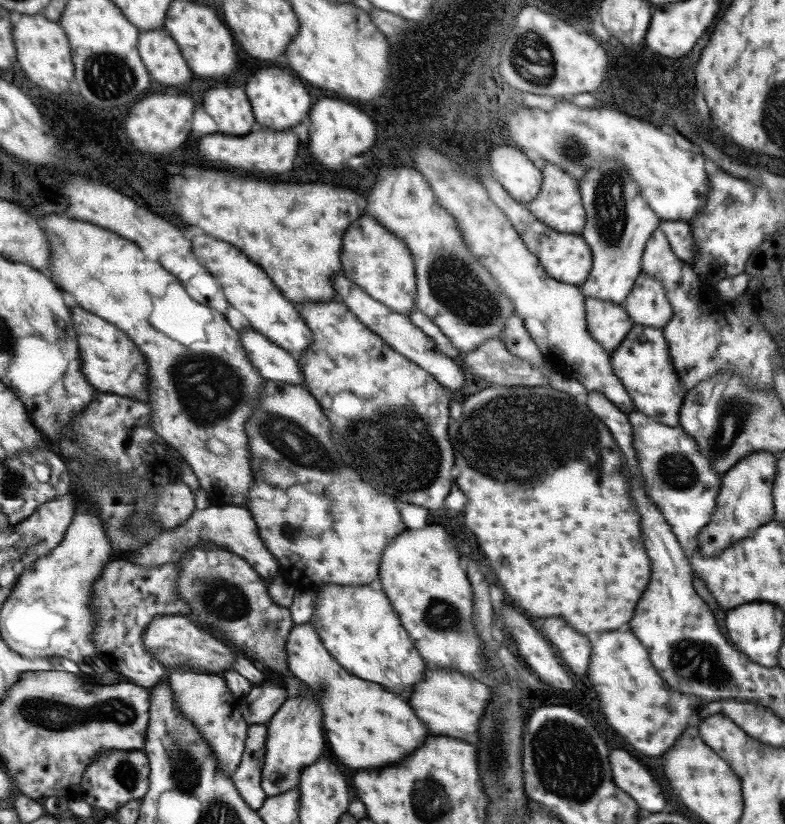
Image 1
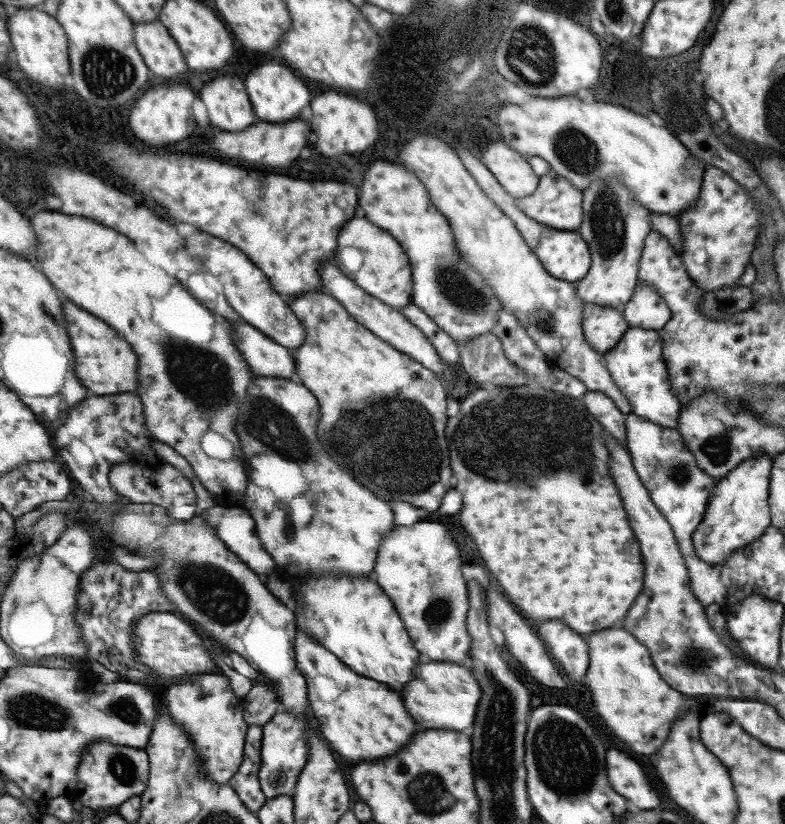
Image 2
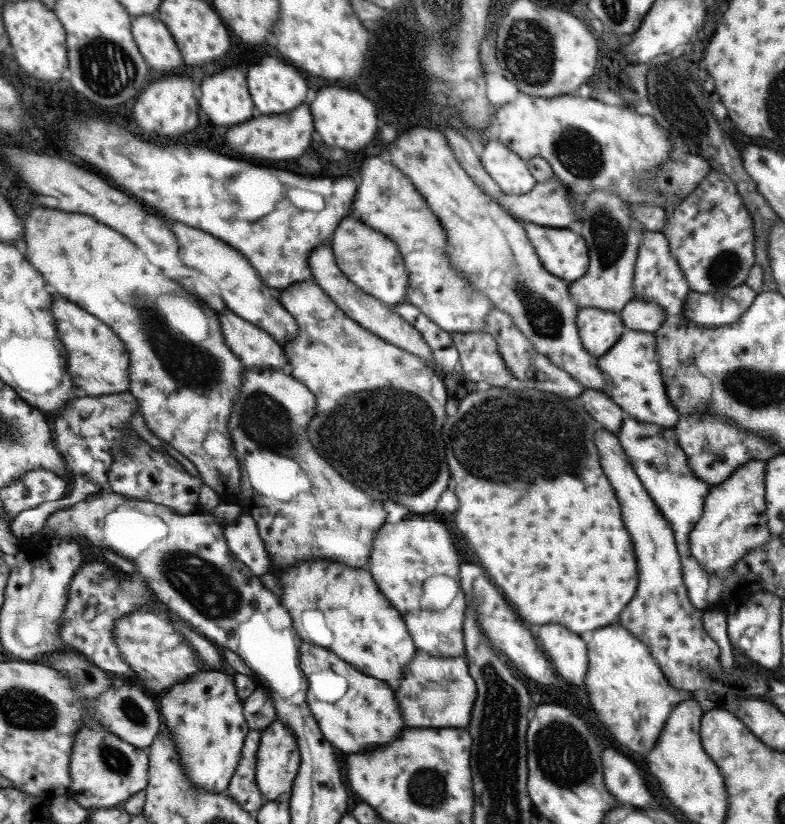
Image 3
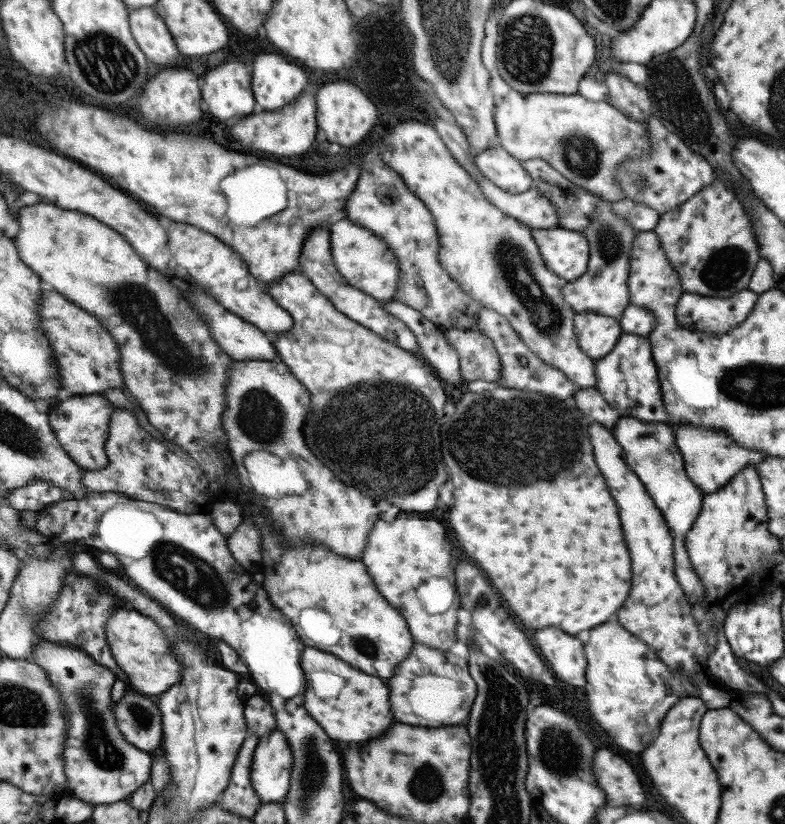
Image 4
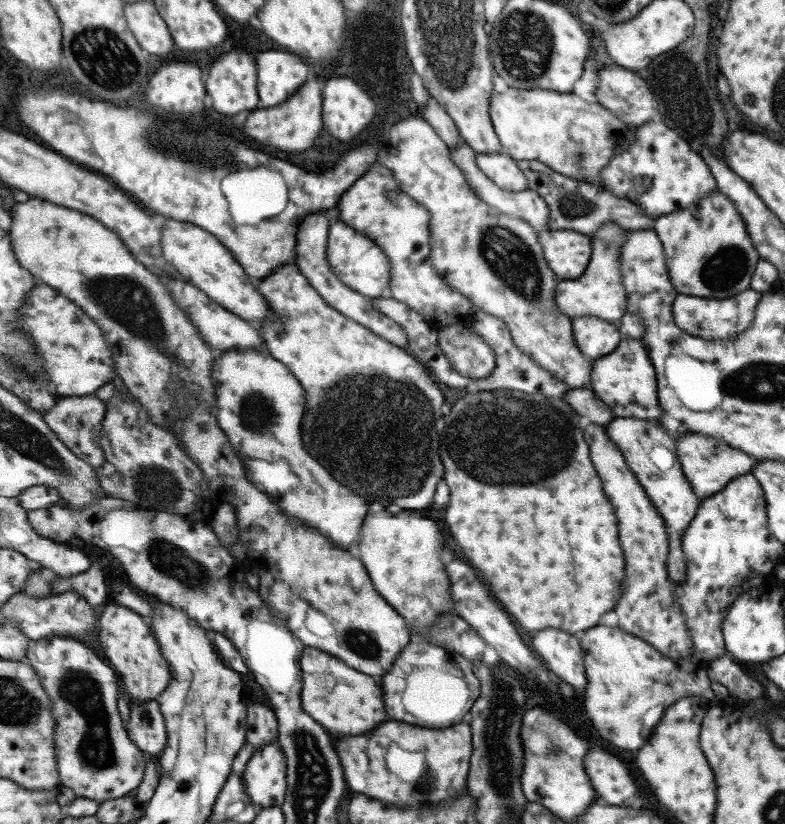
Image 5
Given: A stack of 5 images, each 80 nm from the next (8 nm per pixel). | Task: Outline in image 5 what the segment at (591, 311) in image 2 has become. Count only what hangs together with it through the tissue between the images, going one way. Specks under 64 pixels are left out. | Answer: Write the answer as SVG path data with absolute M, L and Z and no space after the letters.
M595 316L570 319L575 346L590 361L609 354L620 341L616 324Z

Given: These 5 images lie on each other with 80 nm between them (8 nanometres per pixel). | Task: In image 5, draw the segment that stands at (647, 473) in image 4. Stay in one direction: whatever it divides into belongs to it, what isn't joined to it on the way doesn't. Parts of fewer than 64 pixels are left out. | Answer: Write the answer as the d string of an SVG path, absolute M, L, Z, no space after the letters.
M614 417L603 426L609 440L623 455L628 469L635 475L647 498L663 519L668 540L666 554L667 575L672 582L682 583L687 576L681 535L694 517L700 500L693 494L676 455L675 441L660 426L658 419L639 420L635 418Z

